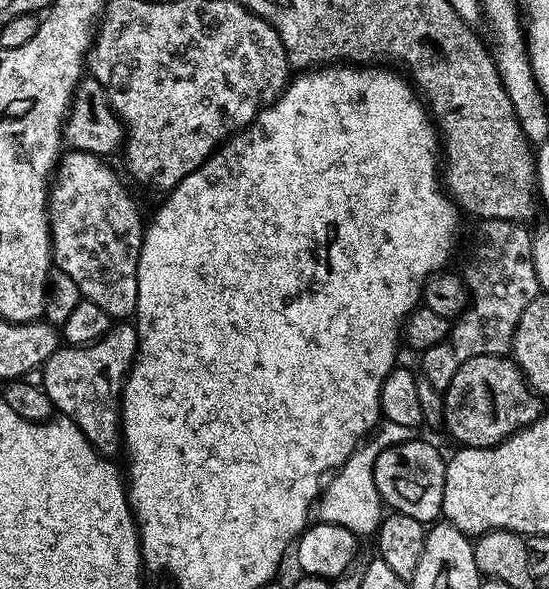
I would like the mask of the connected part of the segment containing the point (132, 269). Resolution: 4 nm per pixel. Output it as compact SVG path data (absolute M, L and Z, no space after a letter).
M70 149L60 159L49 201L53 260L56 269L67 272L67 276L77 282L82 298L90 298L92 302L99 304L99 308L103 308L103 312L107 312L110 319L129 320L137 312L137 269L145 226L143 218L141 222L141 210L137 207L136 200L129 195L120 176L105 162L108 161L104 157L75 149Z

